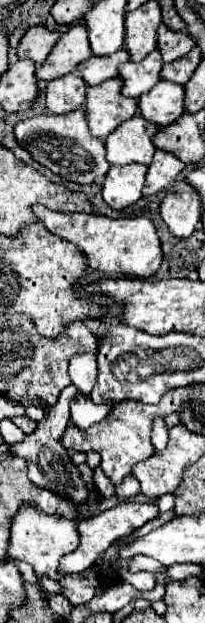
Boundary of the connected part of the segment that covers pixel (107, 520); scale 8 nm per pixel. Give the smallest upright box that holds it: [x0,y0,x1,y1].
[59,501,159,575]

